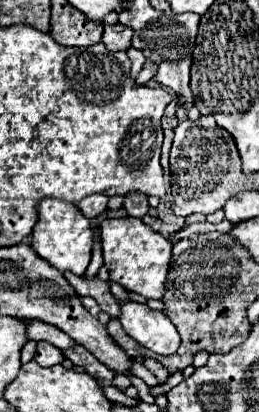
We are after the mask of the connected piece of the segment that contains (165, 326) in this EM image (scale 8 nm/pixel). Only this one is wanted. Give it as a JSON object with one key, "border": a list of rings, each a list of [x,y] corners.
{"border":[[[130,299],[118,303],[120,303],[118,321],[132,339],[160,355],[176,353],[180,345],[180,335],[172,321],[164,317],[164,313],[152,311],[150,307]]]}

